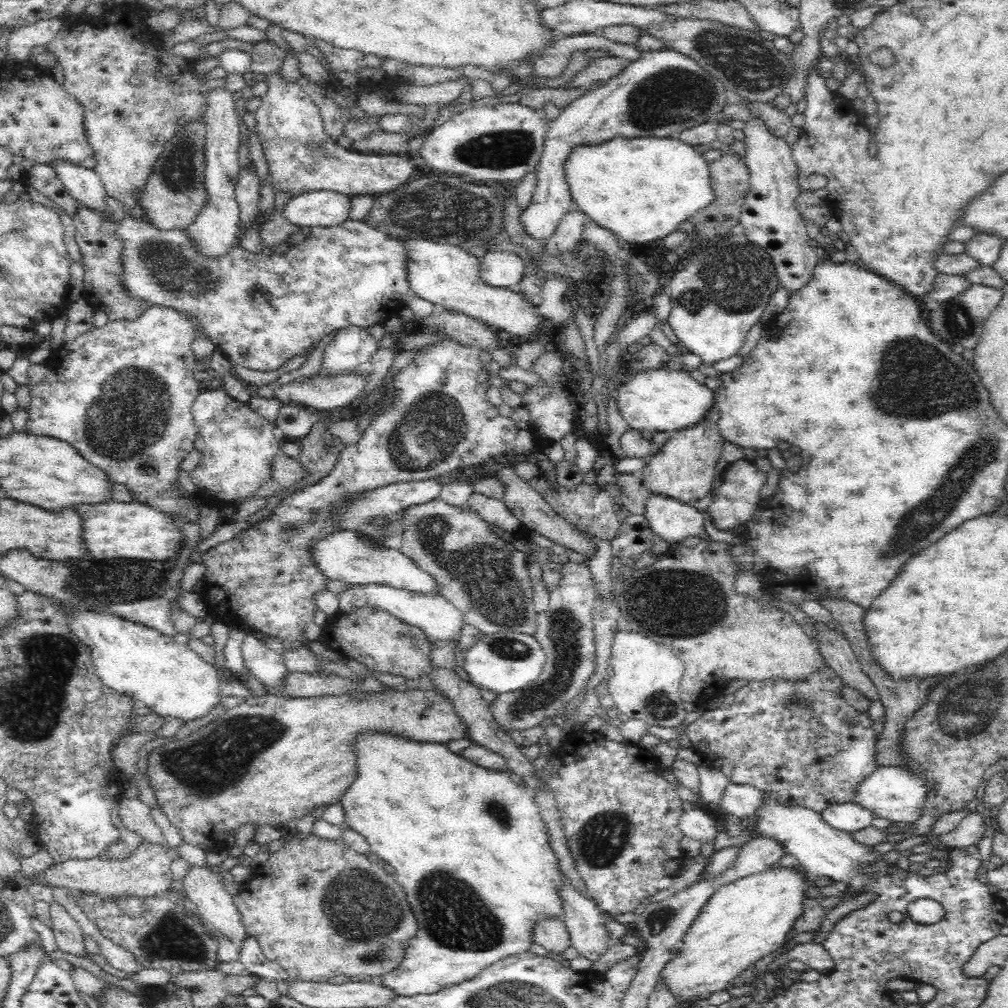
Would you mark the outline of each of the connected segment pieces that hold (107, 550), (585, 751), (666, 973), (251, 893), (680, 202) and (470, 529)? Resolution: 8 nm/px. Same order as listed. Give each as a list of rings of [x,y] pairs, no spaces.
[[[110,500],[98,504],[80,504],[75,511],[82,521],[86,556],[92,559],[138,558],[138,560],[176,560],[184,535],[174,519],[148,505]]]
[[[572,730],[562,746],[555,753],[555,758],[559,762],[558,768],[549,773],[549,789],[557,803],[559,816],[562,821],[562,831],[566,837],[566,847],[570,849],[570,855],[574,857],[574,865],[577,869],[580,879],[586,886],[587,895],[596,902],[602,912],[611,915],[612,917],[626,912],[633,912],[642,898],[648,899],[654,894],[658,894],[664,888],[672,886],[672,880],[680,875],[681,867],[685,856],[680,850],[680,839],[683,838],[682,831],[678,829],[678,819],[683,814],[683,801],[681,800],[677,789],[673,784],[662,777],[661,774],[665,769],[661,768],[659,762],[651,751],[643,749],[639,746],[631,745],[629,741],[623,743],[608,740],[602,736],[600,732],[587,733],[584,730]]]
[[[782,866],[766,870],[762,874],[740,878],[720,887],[704,904],[696,920],[684,934],[678,956],[672,956],[672,960],[668,960],[658,972],[654,988],[664,986],[674,997],[682,998],[682,1002],[692,1002],[696,1005],[702,1001],[707,1002],[710,994],[727,988],[729,982],[738,974],[742,974],[758,960],[768,958],[768,955],[780,950],[781,945],[787,942],[786,936],[793,930],[792,924],[795,918],[798,918],[807,888],[808,883],[805,883],[799,872]]]
[[[298,832],[290,837],[281,852],[272,853],[265,865],[253,868],[253,876],[250,881],[241,885],[239,893],[233,897],[234,905],[240,914],[240,923],[246,929],[248,936],[254,937],[261,946],[264,956],[280,965],[286,971],[292,981],[310,981],[316,983],[329,982],[333,976],[346,974],[349,977],[372,977],[374,980],[392,968],[396,968],[404,958],[404,946],[410,938],[416,936],[418,926],[412,909],[406,904],[406,892],[394,881],[393,876],[388,875],[380,866],[366,856],[354,852],[339,839],[321,839],[312,832],[308,835]]]
[[[614,136],[602,144],[574,146],[564,160],[564,179],[568,183],[573,209],[580,210],[598,226],[610,230],[617,238],[630,244],[646,244],[674,232],[704,206],[714,200],[710,173],[703,155],[680,139],[657,136]]]
[[[439,496],[430,502],[409,507],[401,521],[404,528],[400,549],[402,554],[430,574],[436,581],[439,594],[462,613],[465,624],[478,628],[483,634],[494,634],[500,630],[535,634],[539,614],[534,609],[534,588],[529,576],[526,553],[514,547],[508,542],[508,538],[498,538],[490,523],[467,504],[464,508],[458,508]]]

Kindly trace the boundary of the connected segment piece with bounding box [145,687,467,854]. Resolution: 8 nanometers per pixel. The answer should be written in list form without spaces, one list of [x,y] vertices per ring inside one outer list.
[[[403,687],[403,690],[386,691],[385,693],[372,693],[365,701],[348,701],[348,697],[344,695],[323,695],[319,697],[298,698],[298,697],[283,697],[267,693],[265,696],[250,697],[244,699],[244,702],[230,709],[216,712],[212,715],[206,726],[202,726],[200,730],[192,732],[190,736],[182,738],[182,740],[170,740],[166,744],[156,745],[147,750],[149,762],[145,775],[149,781],[150,787],[154,790],[154,796],[158,801],[158,805],[162,808],[168,821],[172,824],[172,828],[180,833],[182,842],[186,844],[194,844],[200,846],[205,852],[224,852],[230,848],[225,842],[228,836],[234,836],[236,830],[244,824],[254,824],[254,826],[264,826],[270,824],[274,828],[284,830],[285,826],[294,825],[296,821],[306,814],[311,814],[316,806],[332,805],[339,803],[341,797],[345,794],[346,788],[357,778],[357,763],[356,756],[353,754],[353,741],[355,735],[359,731],[388,731],[392,735],[398,735],[414,741],[429,741],[430,743],[445,744],[450,740],[458,740],[467,738],[467,726],[463,720],[456,715],[452,703],[448,699],[442,697],[440,693],[431,689],[429,691],[422,689],[408,689]]]

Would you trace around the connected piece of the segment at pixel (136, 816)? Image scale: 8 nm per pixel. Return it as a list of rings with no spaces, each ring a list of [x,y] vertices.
[[[122,796],[114,808],[118,808],[124,826],[144,838],[146,843],[168,846],[165,837],[162,838],[161,828],[151,816],[151,808],[140,799],[132,800]]]

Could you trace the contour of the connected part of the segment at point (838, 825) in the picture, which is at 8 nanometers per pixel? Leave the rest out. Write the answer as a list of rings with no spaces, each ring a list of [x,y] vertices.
[[[852,803],[831,805],[821,813],[821,816],[832,828],[847,833],[869,827],[875,820],[868,810]]]

